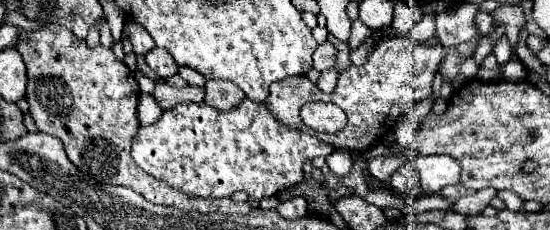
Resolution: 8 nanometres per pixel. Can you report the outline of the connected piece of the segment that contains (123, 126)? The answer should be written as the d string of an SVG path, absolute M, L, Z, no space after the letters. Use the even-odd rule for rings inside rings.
M49 24L39 32L27 32L27 36L35 36L23 52L23 62L27 66L27 102L29 102L29 112L35 118L35 124L39 132L57 136L65 144L67 158L87 176L105 182L105 184L115 184L115 186L127 186L141 194L147 202L151 204L161 204L161 206L173 206L179 210L195 210L195 212L221 212L221 214L247 214L251 212L249 204L235 204L231 198L189 198L183 196L181 192L175 192L173 188L167 188L165 184L159 184L153 176L143 172L135 162L131 160L131 140L139 128L137 120L137 100L139 100L139 84L135 82L133 72L113 56L109 48L95 46L87 48L87 44L79 38L73 36L73 32L61 24Z

